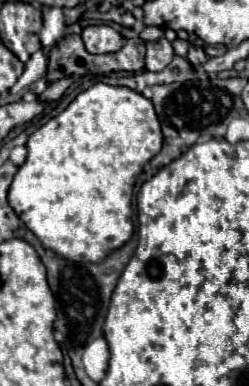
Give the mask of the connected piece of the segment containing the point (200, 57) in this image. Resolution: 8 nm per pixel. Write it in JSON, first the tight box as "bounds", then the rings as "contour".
{"bounds":[186,45,208,67],"contour":[[[190,45],[190,51],[188,51],[188,57],[186,57],[194,67],[200,67],[206,59],[208,59],[208,55],[204,53],[204,49],[202,47],[194,47],[194,45]]]}

